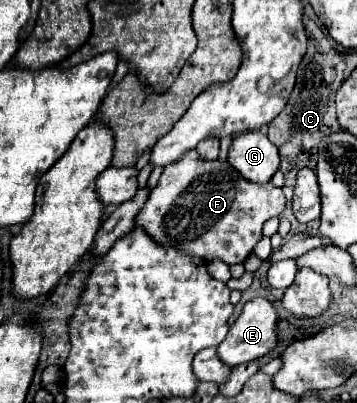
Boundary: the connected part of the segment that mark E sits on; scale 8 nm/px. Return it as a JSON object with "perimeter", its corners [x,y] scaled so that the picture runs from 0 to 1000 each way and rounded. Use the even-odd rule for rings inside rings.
{"perimeter":[[[711,739],[711,744],[689,749],[678,764],[678,779],[644,809],[639,834],[627,839],[622,854],[611,854],[611,864],[605,864],[611,888],[644,913],[667,908],[678,898],[706,898],[717,888],[734,888],[773,859],[773,794],[779,794],[773,769],[762,764],[751,739]]]}

